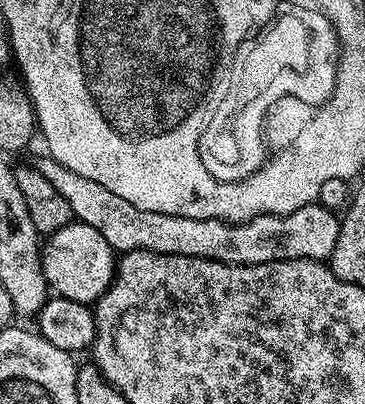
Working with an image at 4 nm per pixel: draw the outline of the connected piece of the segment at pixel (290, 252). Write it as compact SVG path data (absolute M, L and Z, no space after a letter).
M44 157L38 163L38 170L62 197L66 197L73 216L98 229L116 253L153 251L159 255L202 257L230 265L262 265L295 259L328 261L340 232L337 212L319 202L308 203L285 215L259 215L246 223L223 223L221 219L195 219L138 209L130 205L130 201L122 201L118 193L110 193L110 189L66 169L51 157Z

